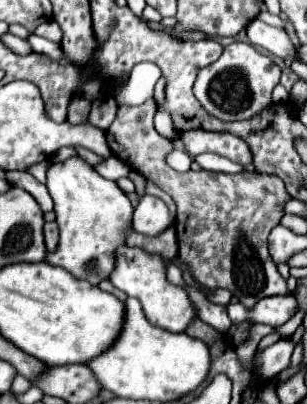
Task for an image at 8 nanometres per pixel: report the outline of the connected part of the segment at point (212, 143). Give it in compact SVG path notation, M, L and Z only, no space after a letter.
M190 129L180 133L180 137L192 157L198 153L216 153L234 163L250 163L250 149L240 137L204 129Z

